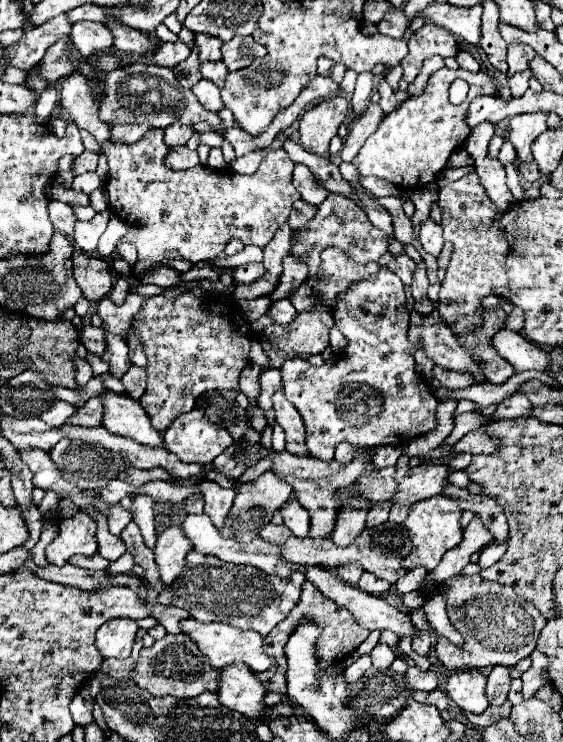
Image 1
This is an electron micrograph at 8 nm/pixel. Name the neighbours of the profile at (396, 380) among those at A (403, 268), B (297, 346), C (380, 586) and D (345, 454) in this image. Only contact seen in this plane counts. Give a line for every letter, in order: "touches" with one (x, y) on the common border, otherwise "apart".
A: touches (396, 275)
B: touches (291, 359)
C: apart
D: touches (339, 443)

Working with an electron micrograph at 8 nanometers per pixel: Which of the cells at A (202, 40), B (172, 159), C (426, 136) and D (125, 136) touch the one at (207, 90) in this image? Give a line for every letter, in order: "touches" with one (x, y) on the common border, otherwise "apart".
A: apart
B: apart
C: apart
D: touches (200, 103)

